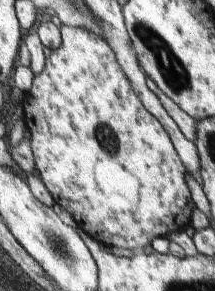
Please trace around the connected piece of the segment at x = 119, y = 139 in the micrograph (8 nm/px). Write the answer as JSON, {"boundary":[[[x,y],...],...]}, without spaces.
{"boundary":[[[63,25],[60,28],[60,33],[62,36],[61,46],[57,50],[47,53],[45,66],[39,74],[34,76],[32,87],[25,94],[20,107],[27,134],[30,136],[31,133],[34,168],[51,193],[54,202],[73,215],[79,230],[86,232],[93,240],[106,248],[119,246],[119,248],[129,248],[129,250],[141,252],[154,238],[167,237],[172,232],[185,231],[191,224],[191,214],[196,207],[185,181],[186,166],[177,154],[167,131],[161,126],[159,120],[147,112],[141,100],[137,98],[130,80],[117,62],[116,54],[103,37],[89,29],[69,25]]]}

